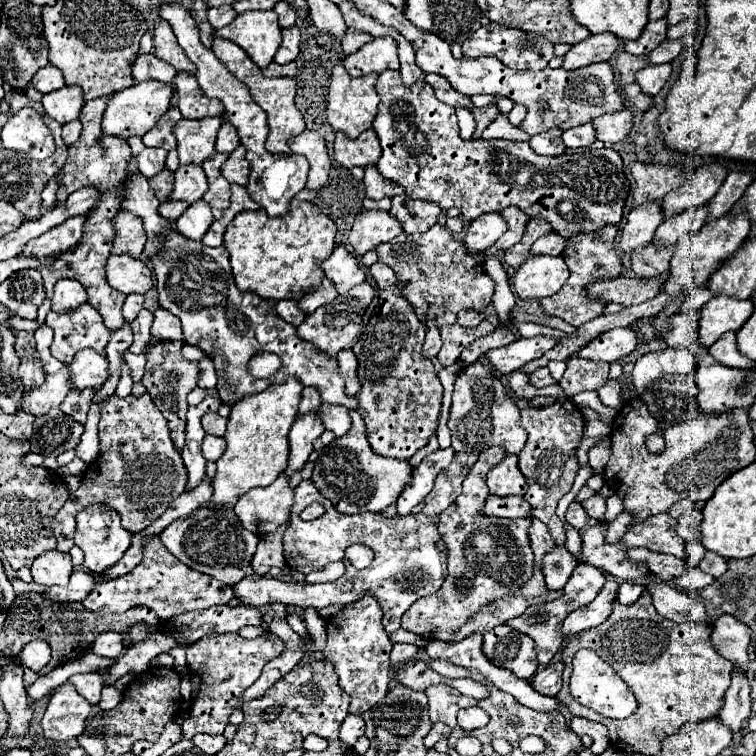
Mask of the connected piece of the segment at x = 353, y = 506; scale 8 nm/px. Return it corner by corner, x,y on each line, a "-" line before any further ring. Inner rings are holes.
350,411
352,417
352,429
342,435
340,439
334,439
328,447
324,447
314,463
314,475
312,483
318,487
318,491
332,501
334,509
340,513
364,513
364,511
384,511
388,505
392,505
404,485
412,477
412,467
408,461
380,457
372,451
368,437
366,437
366,425
358,411

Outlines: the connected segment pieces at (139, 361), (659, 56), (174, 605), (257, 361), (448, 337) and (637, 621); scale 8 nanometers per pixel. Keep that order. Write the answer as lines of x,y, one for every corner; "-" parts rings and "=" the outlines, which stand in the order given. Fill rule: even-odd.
128,351
124,357
126,357
126,365
128,365
128,369
130,369
132,381
134,381
134,383
142,381
142,375
144,375
144,363
146,363
146,353
134,355
134,353
=
672,39
672,41
662,41
648,57
652,65
660,65
660,63
670,63
674,57
678,57
678,53
684,49
682,39
=
160,537
148,539
144,547
144,559
140,565
136,565
134,571
130,571
124,577
98,583
92,593
84,599
84,609
96,613
96,615
108,615
108,613
124,613
130,607
146,605
158,613
160,619
172,619
176,615
182,615
186,611
202,611
212,605
226,605
232,599
234,591
230,585
224,585
216,581
214,577
208,577
204,573
196,573
194,569
188,569
182,561
172,557
168,549
162,545
=
258,353
258,357
254,357
250,361
250,371
256,377
268,377
268,375
274,375
276,373
276,367
266,367
266,355
264,353
=
486,319
480,325
476,325
476,327
462,327
458,323
444,325
440,329
444,345
442,345
440,353
438,353
438,361
442,363
442,367
448,367
448,365
456,363
458,357
460,357
460,353
462,353
462,349
468,343
472,343
478,337
484,337
484,335
488,335
492,331
494,331
494,325
490,321
486,321
=
644,591
640,601
632,605
614,603
612,615
602,625
570,637
562,651
562,661
566,663
566,685
570,683
574,653
582,647
588,647
600,653
636,695
638,709
622,721
606,719
600,713
574,701
574,715
602,723
608,729
612,747
620,753
654,755
662,749
662,739
666,735
674,735
682,723
716,717
720,705
724,705
724,693
730,685
730,673
734,667
712,647
711,628
693,622
682,625
670,623
670,627
664,625
666,621
656,613
652,605
650,591

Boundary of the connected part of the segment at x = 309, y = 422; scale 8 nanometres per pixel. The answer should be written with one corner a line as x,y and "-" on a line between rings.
308,411
308,413
298,413
296,421
290,429
290,461
286,467
286,475
292,477
294,471
302,469
304,463
308,461
308,455
312,453
314,441
322,435
324,425
318,417
318,411

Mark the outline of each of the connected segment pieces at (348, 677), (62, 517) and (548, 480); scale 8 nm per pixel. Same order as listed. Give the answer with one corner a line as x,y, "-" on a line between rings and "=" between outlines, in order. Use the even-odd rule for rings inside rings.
366,595
356,605
346,605
342,613
326,623
328,645
324,659
332,661
340,677
340,687
352,697
350,713
364,713
372,709
388,691
390,683
390,651
392,643
382,627
382,609
376,597
=
116,395
108,397
102,403
100,423
100,457
88,465
82,475
82,485
72,493
66,505
54,517
50,529
56,537
56,549
68,553
74,547
74,517
90,503
104,503
110,509
116,509
122,517
122,527
130,533
144,531
152,521
156,521
168,505
182,495
186,485
186,469
180,453
174,449
168,433
168,425
162,413
152,405
148,395
136,399
126,397
118,399
=
556,401
546,407
526,407
522,409
522,427
528,433
526,447
518,455
518,467
528,481
528,491
524,499
532,505
532,517
538,517
548,525
548,531
558,547
564,547
566,533
564,523
556,517
558,501
572,489
574,477
578,473
578,459
574,451
580,447
584,417
572,401

